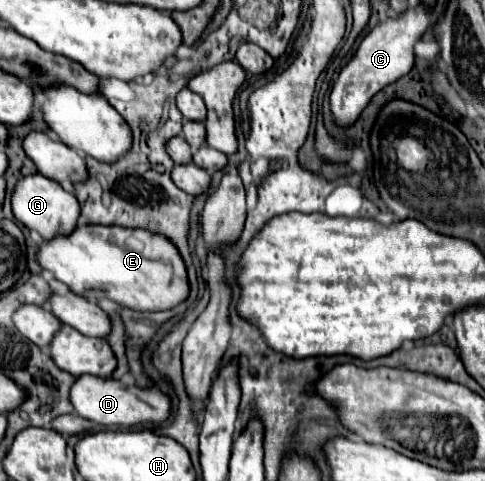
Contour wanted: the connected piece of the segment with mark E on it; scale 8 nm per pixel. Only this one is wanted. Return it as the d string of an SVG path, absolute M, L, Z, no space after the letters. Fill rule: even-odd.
M80 225L68 237L60 235L52 241L42 241L38 247L38 263L52 271L54 277L66 283L76 295L98 299L100 291L106 291L110 301L134 311L168 311L184 303L190 295L188 271L180 251L168 237L148 229L130 229L120 225Z

